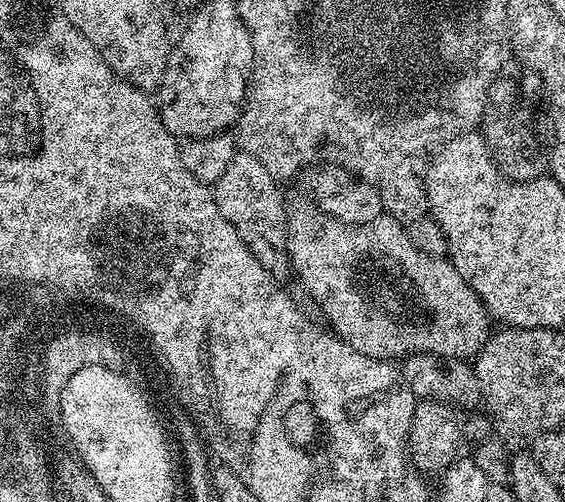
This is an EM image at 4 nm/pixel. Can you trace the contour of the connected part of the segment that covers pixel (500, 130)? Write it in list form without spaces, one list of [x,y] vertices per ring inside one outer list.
[[[517,61],[507,62],[490,87],[480,133],[486,138],[490,156],[500,173],[515,183],[527,183],[544,175],[544,152],[536,134],[536,115],[534,119],[534,106],[537,103],[539,106],[541,89],[542,78]]]

